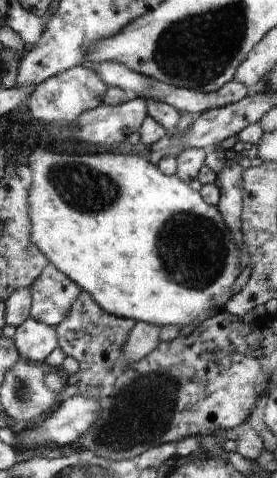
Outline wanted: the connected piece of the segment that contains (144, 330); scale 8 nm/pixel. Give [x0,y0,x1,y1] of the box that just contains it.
[123,322,160,364]

